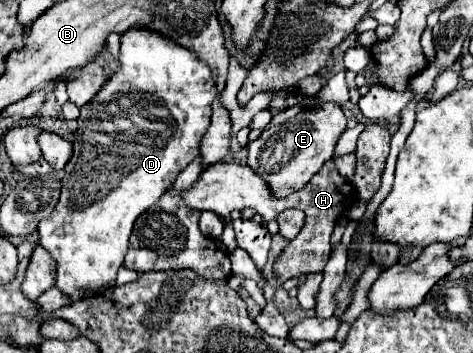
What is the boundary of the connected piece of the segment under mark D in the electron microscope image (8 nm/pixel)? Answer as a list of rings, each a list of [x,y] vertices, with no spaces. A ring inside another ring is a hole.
[[[130,29],[122,35],[120,69],[106,81],[102,91],[80,109],[78,131],[74,133],[74,155],[64,167],[58,205],[52,215],[38,225],[40,245],[58,263],[56,287],[62,293],[68,293],[76,301],[82,289],[100,289],[106,283],[114,283],[138,215],[156,205],[176,181],[178,173],[200,155],[200,137],[210,125],[210,105],[214,97],[216,85],[210,69],[198,61],[194,53],[150,29]]]

